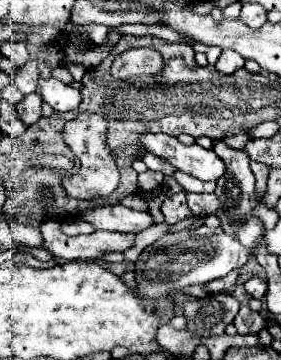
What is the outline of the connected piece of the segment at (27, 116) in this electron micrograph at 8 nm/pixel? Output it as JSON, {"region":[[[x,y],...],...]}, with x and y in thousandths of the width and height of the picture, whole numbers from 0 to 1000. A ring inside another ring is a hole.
{"region":[[[110,258],[110,264],[89,264],[75,286],[60,286],[60,314],[68,314],[68,331],[110,353],[117,342],[132,342],[146,331],[146,264],[139,258]]]}

